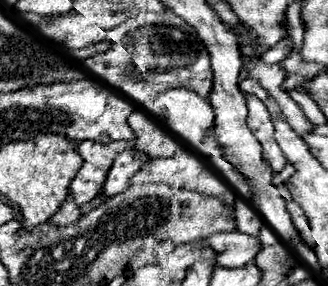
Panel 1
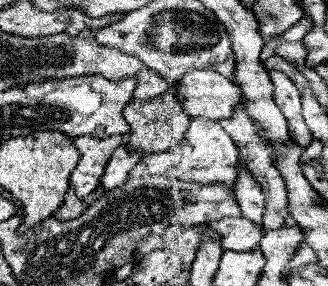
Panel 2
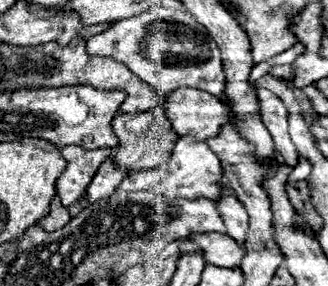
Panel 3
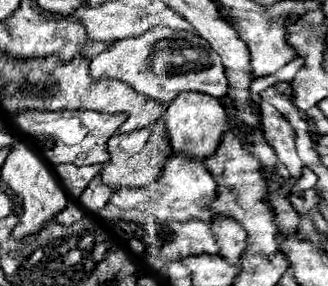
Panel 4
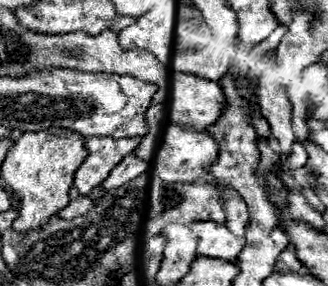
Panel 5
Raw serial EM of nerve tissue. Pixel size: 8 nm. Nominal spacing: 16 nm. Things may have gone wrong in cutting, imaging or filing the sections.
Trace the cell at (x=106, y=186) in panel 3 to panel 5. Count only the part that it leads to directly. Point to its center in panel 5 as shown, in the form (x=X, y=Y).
(x=128, y=169)

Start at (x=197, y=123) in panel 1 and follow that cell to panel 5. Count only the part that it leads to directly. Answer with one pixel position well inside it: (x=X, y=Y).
(x=192, y=103)

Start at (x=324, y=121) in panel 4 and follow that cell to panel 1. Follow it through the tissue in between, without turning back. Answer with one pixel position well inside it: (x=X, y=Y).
(x=310, y=109)

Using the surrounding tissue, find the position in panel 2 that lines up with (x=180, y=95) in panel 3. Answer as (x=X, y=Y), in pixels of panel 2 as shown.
(x=189, y=78)

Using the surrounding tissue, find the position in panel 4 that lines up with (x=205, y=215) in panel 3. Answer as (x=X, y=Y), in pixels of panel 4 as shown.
(x=195, y=237)

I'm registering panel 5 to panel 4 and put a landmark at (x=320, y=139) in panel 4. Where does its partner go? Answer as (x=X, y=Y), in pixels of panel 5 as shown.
(x=317, y=110)

